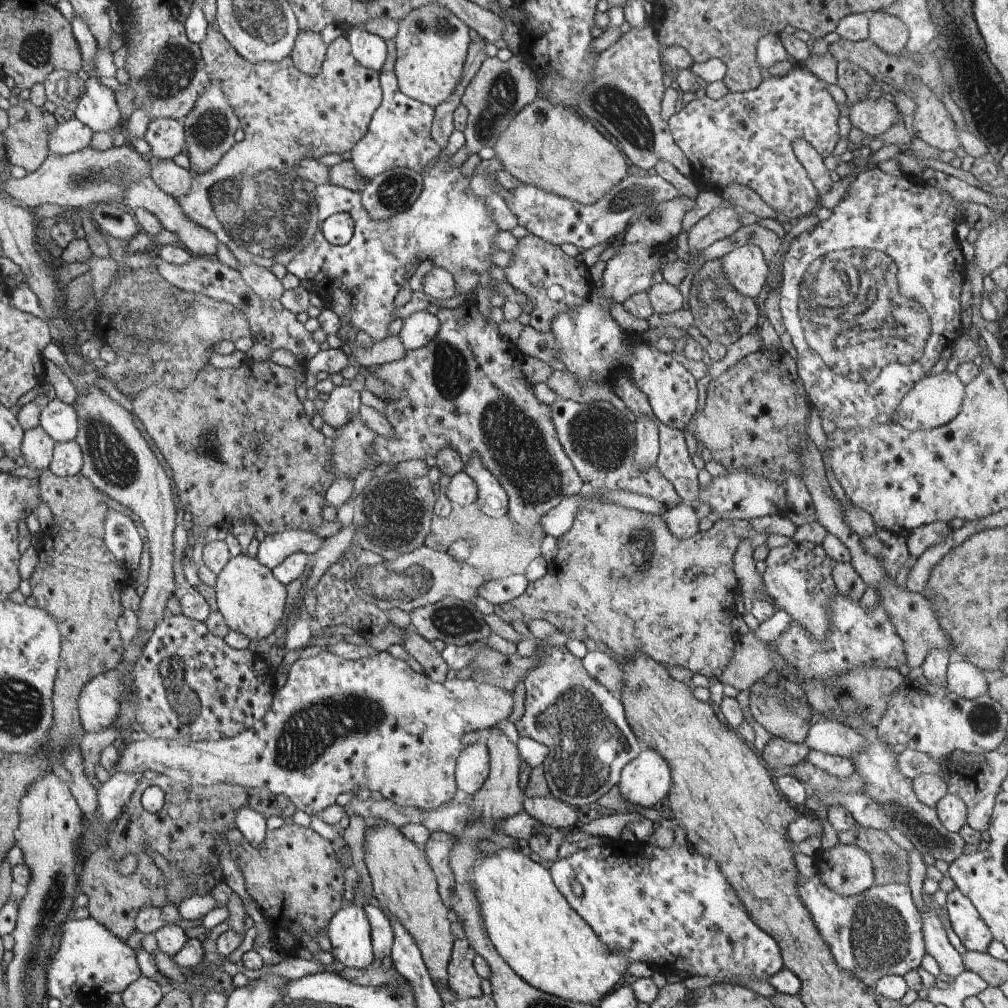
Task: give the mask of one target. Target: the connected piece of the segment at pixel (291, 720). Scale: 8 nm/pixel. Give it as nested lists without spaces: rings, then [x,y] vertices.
[[[323,650],[314,657],[296,660],[287,677],[286,684],[276,691],[275,704],[271,711],[262,720],[259,720],[254,727],[240,735],[217,741],[176,740],[176,760],[174,760],[176,776],[172,780],[203,787],[207,787],[209,784],[226,782],[231,785],[242,785],[243,787],[268,788],[269,791],[275,792],[277,795],[286,795],[297,804],[300,810],[310,816],[317,815],[324,808],[330,807],[331,804],[335,803],[335,799],[338,798],[339,794],[350,792],[352,788],[381,792],[384,799],[401,807],[414,807],[424,811],[434,810],[444,803],[452,803],[461,798],[455,780],[455,768],[458,766],[456,758],[459,758],[458,754],[460,754],[460,738],[466,732],[488,728],[488,726],[498,724],[501,720],[508,719],[514,706],[513,692],[509,693],[488,683],[479,683],[472,678],[467,680],[446,679],[442,683],[433,682],[424,673],[415,672],[406,661],[395,658],[387,651],[350,661]]]

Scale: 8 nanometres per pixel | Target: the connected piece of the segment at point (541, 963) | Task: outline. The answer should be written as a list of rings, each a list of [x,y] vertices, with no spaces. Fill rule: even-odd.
[[[500,849],[486,854],[478,860],[470,874],[475,888],[474,894],[481,904],[481,913],[485,927],[500,956],[512,970],[545,993],[591,1005],[602,1000],[610,991],[620,985],[626,974],[626,968],[633,963],[624,955],[611,950],[600,940],[588,923],[569,905],[566,897],[554,884],[551,872],[542,867],[539,860],[529,857],[524,850]]]

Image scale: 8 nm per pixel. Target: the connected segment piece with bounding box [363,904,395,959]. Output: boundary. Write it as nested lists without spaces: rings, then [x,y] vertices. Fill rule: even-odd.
[[[366,904],[363,911],[371,923],[371,940],[374,944],[375,958],[383,959],[391,956],[395,938],[388,916],[378,905]]]

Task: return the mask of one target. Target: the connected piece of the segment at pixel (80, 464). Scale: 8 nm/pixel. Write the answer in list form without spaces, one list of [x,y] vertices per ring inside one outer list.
[[[76,438],[55,443],[54,458],[48,469],[59,477],[71,477],[84,469],[84,448],[80,448]]]

